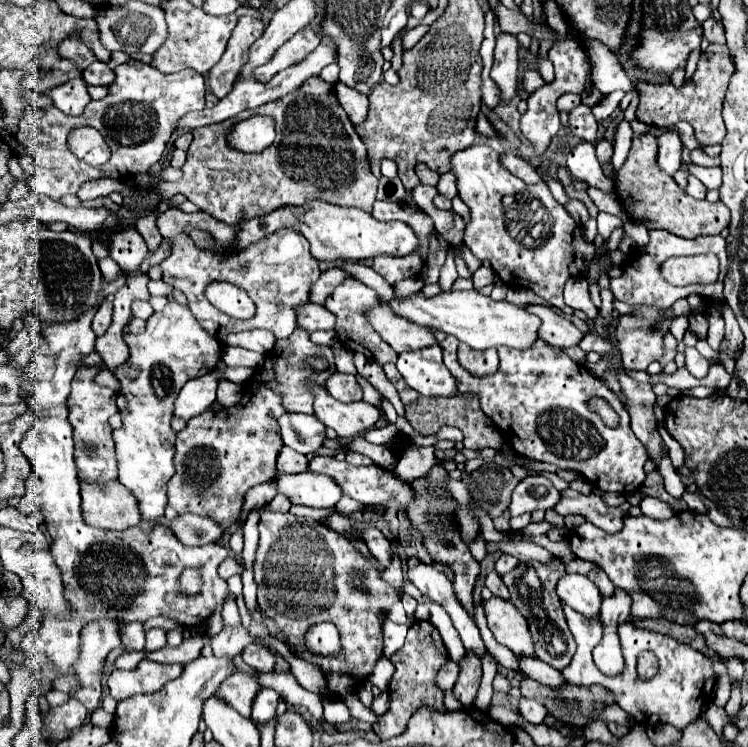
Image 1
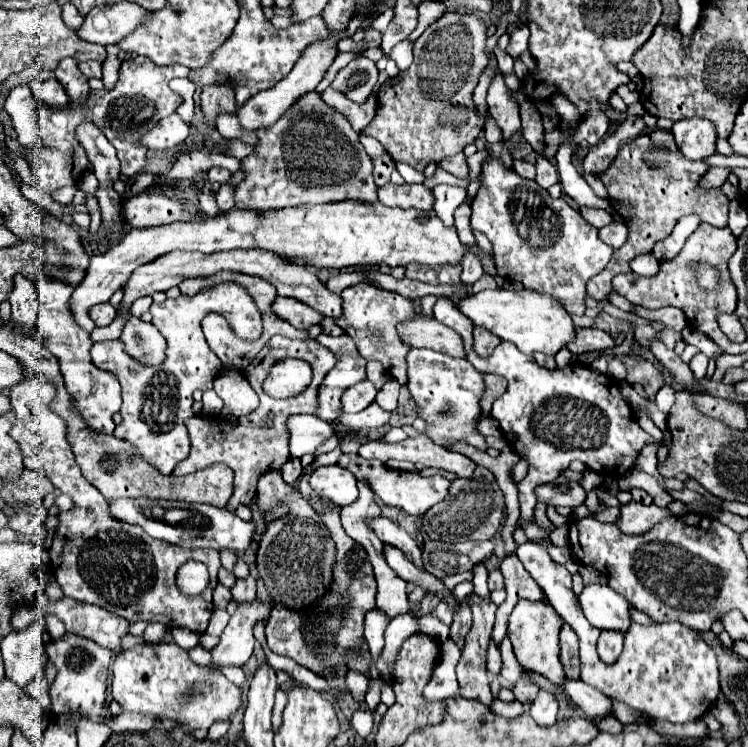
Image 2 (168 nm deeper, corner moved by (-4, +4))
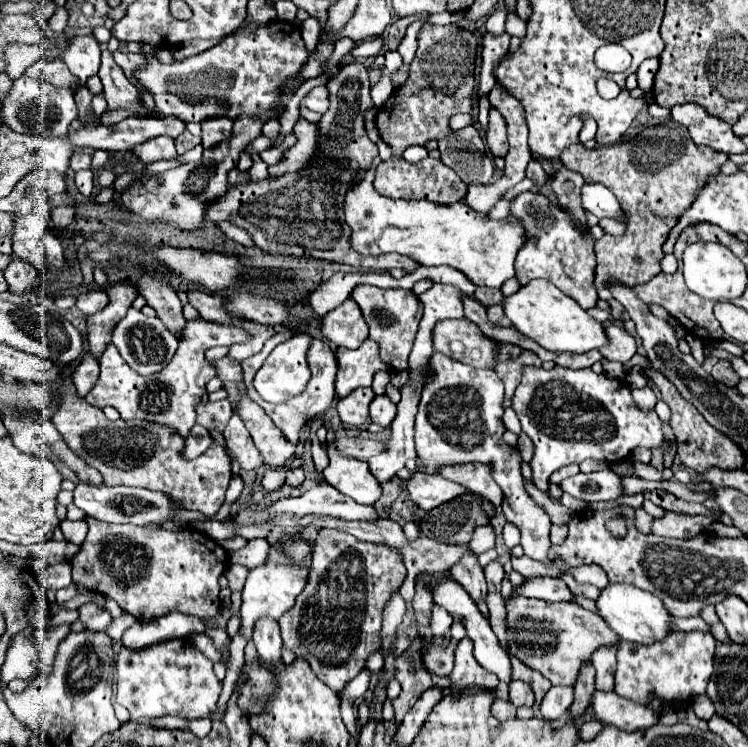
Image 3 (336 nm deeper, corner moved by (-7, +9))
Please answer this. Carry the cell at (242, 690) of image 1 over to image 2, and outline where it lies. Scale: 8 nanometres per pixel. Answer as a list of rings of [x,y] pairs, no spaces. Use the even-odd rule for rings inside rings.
[[[140,644],[128,650],[122,650],[114,664],[112,664],[112,696],[116,702],[120,702],[124,712],[138,712],[146,716],[168,716],[170,720],[176,720],[180,726],[204,728],[208,730],[218,720],[230,720],[236,710],[242,706],[242,690],[240,686],[232,684],[224,674],[212,672],[208,674],[206,668],[194,664],[186,650],[182,650],[176,644]],[[187,694],[185,699],[183,695]]]

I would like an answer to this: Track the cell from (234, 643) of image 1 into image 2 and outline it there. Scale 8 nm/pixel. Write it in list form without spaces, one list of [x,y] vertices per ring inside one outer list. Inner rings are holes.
[[[248,576],[244,580],[236,580],[236,584],[232,588],[232,598],[238,606],[248,600],[254,600],[256,598],[256,580],[252,576]]]

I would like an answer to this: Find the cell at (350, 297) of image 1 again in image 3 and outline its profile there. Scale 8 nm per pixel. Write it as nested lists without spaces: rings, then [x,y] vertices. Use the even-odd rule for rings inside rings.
[[[359,285],[353,289],[351,297],[357,301],[367,325],[371,327],[369,337],[377,341],[381,347],[381,359],[389,363],[395,371],[407,369],[407,359],[415,341],[415,331],[419,327],[419,319],[423,317],[423,305],[419,303],[417,295],[405,289],[379,289],[371,285]]]

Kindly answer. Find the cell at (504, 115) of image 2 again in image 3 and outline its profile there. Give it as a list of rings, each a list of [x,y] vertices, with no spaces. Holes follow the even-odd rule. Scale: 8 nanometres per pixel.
[[[489,109],[489,125],[487,125],[487,147],[493,157],[505,157],[509,151],[507,145],[507,127],[505,119],[497,109]]]

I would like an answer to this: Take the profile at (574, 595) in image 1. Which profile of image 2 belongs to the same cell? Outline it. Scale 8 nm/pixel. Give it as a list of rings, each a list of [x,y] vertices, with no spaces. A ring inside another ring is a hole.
[[[588,584],[578,596],[588,622],[600,630],[626,632],[630,626],[630,602],[608,584]]]

